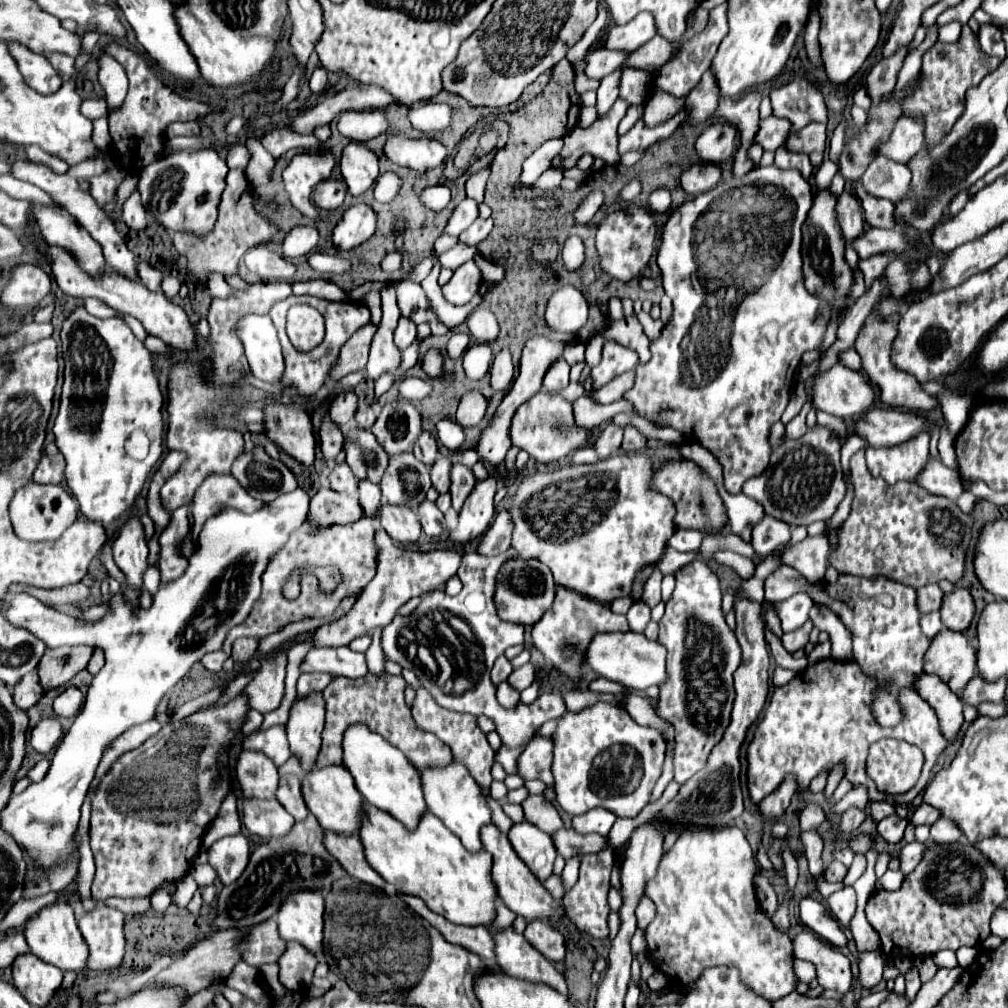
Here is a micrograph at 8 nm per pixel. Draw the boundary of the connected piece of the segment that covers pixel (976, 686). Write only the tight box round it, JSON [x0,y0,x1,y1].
[962,675,1006,707]

